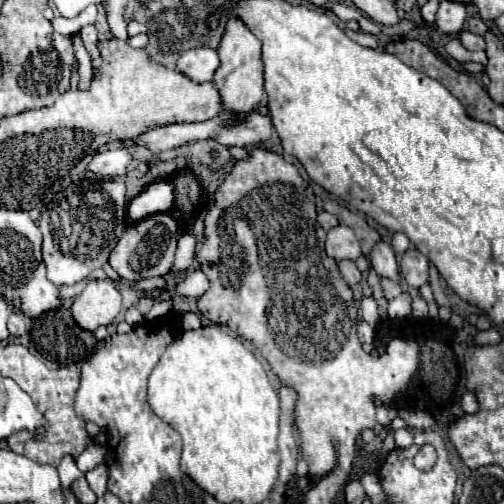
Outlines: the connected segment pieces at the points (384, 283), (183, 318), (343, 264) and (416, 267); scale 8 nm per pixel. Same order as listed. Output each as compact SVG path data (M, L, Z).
M381 277L381 287L383 287L383 291L385 291L385 299L395 299L399 293L401 293L401 287L395 283L395 281L391 281L391 279L385 279L385 277Z
M183 313L183 315L179 315L179 327L181 329L199 329L201 318L197 313Z
M349 259L339 261L339 269L341 269L341 275L345 277L345 281L347 281L349 285L355 285L355 283L361 281L361 271L357 269L355 261L349 261Z
M415 247L407 249L401 257L401 263L399 263L399 269L401 269L401 275L405 277L405 281L419 289L421 285L427 283L427 269L429 269L429 261L423 253L419 253Z

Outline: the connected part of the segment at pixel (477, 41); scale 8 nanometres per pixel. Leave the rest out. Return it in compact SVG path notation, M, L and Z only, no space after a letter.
M467 29L459 33L459 39L461 39L461 43L463 43L469 51L481 51L481 49L485 49L483 37L481 37L481 35L475 35L475 33L467 31Z

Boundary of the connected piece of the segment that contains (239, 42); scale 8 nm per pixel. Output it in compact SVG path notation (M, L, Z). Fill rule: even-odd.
M229 17L225 25L223 39L217 49L221 65L213 77L217 89L221 89L221 99L225 109L239 113L239 119L247 117L263 101L263 61L261 61L261 41L247 29L239 17Z

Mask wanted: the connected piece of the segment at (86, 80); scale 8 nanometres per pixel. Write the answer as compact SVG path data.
M73 35L73 41L77 41L77 61L79 61L79 89L85 91L91 85L93 79L93 67L91 67L91 57L87 53L87 49L83 47L83 41L79 35Z

